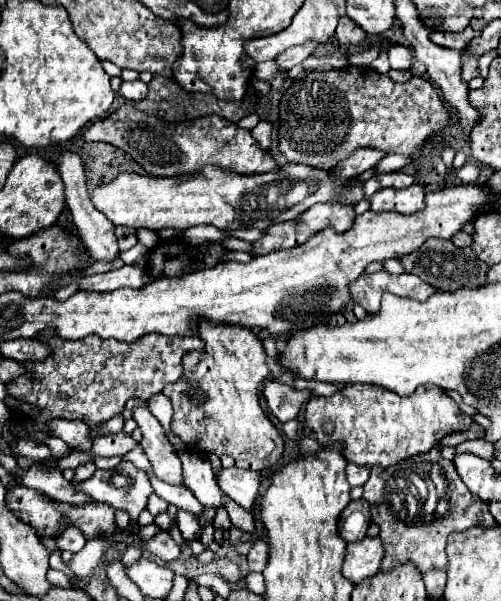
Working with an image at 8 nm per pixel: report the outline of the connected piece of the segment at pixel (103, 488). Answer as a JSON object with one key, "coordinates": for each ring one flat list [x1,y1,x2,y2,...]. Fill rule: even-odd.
{"coordinates":[[122,461,112,469,96,469,96,473,84,481,74,483,76,489,84,491,98,503,108,503,114,509,124,509,130,515,130,523,136,523,138,515,146,509,148,497,154,493,148,473,134,467,130,461]]}

